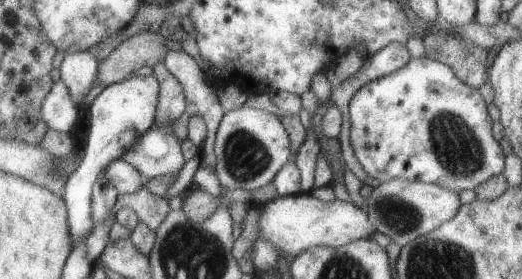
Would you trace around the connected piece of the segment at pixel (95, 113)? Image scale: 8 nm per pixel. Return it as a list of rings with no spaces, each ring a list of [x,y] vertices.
[[[151,74],[148,76],[130,75],[122,81],[111,83],[100,91],[89,105],[88,134],[82,151],[80,165],[67,177],[61,195],[66,207],[66,223],[70,231],[72,247],[86,237],[92,227],[90,219],[91,189],[98,173],[114,159],[134,145],[134,141],[154,124],[156,101],[158,101],[158,81]]]

